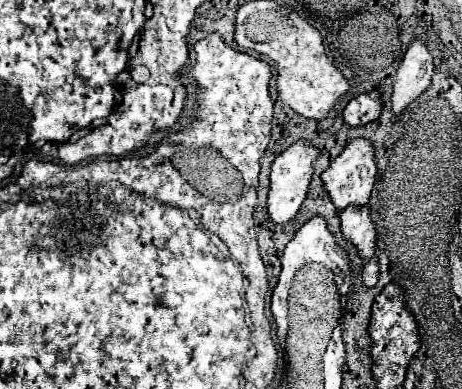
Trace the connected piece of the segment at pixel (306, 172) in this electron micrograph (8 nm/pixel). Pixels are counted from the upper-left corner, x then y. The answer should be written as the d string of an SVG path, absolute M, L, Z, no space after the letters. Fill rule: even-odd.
M296 142L290 148L286 148L280 156L276 156L276 160L272 162L272 172L270 172L270 190L268 190L268 216L276 222L276 224L288 224L298 208L302 206L308 186L310 186L310 178L314 174L312 162L318 156L318 148L306 144L306 142Z

